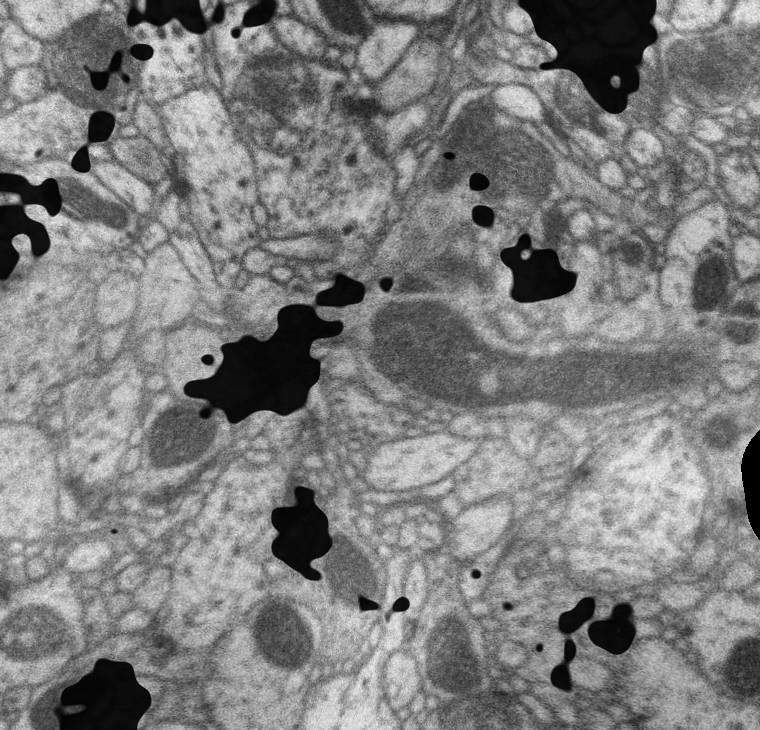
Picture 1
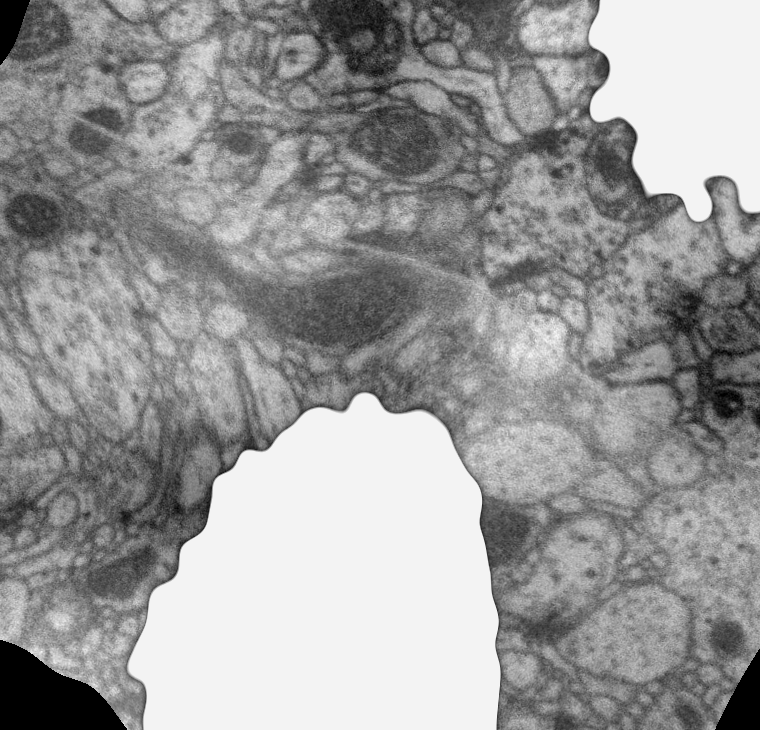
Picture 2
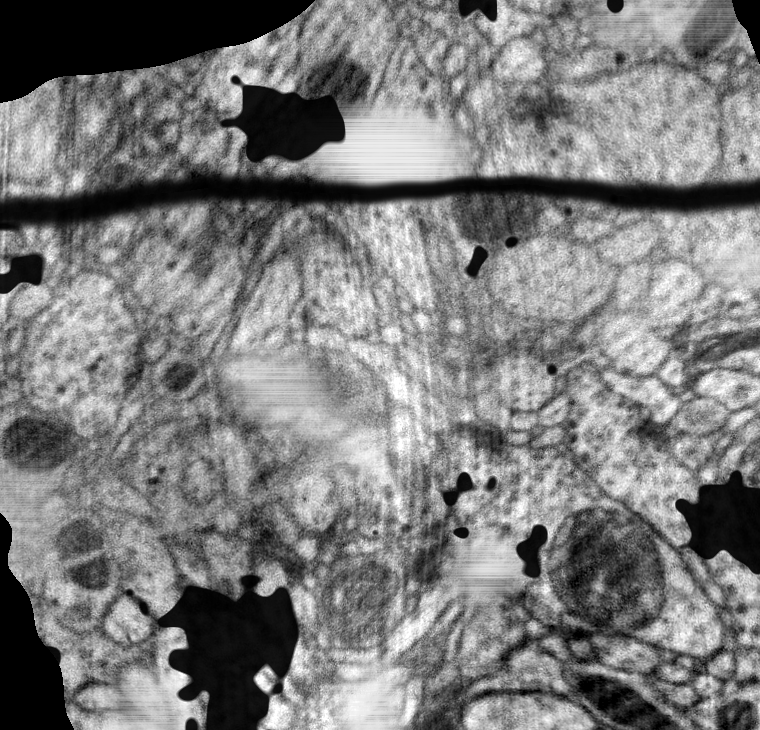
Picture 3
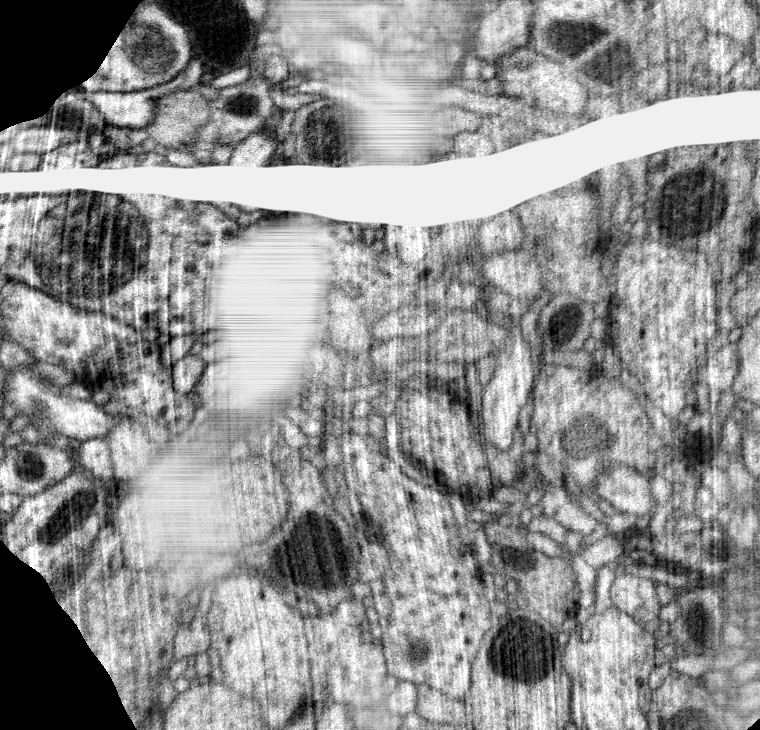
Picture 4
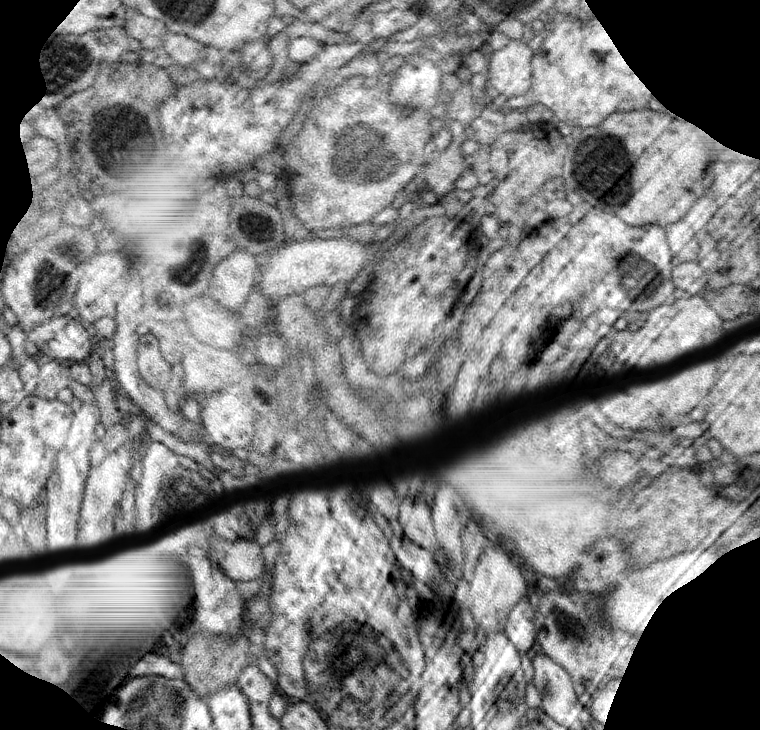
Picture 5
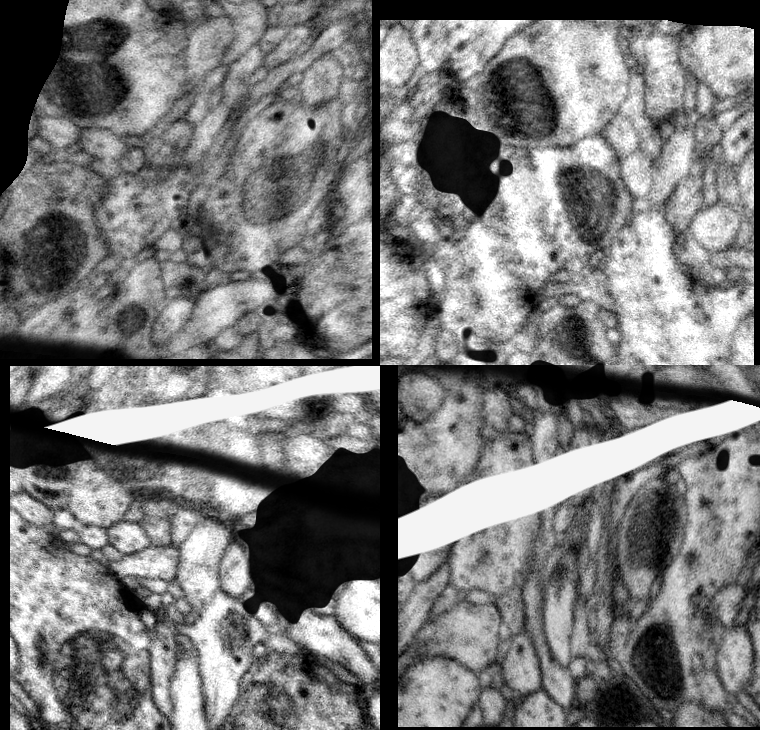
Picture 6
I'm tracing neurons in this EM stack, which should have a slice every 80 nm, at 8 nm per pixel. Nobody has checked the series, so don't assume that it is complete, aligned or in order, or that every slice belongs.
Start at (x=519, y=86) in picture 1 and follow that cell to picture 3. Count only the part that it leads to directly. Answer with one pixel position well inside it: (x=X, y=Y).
(x=433, y=604)

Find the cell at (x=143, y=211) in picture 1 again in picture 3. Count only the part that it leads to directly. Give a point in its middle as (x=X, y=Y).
(x=738, y=390)

